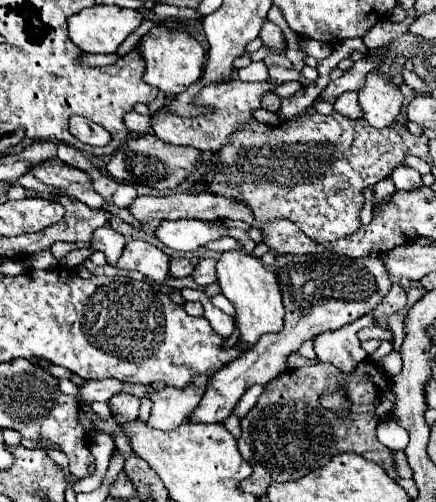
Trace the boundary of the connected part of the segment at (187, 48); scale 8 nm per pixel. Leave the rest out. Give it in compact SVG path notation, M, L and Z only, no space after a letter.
M156 25L138 41L136 49L142 53L142 57L146 61L144 81L170 95L178 95L178 93L186 91L202 75L204 47L186 31L170 29L166 25Z

